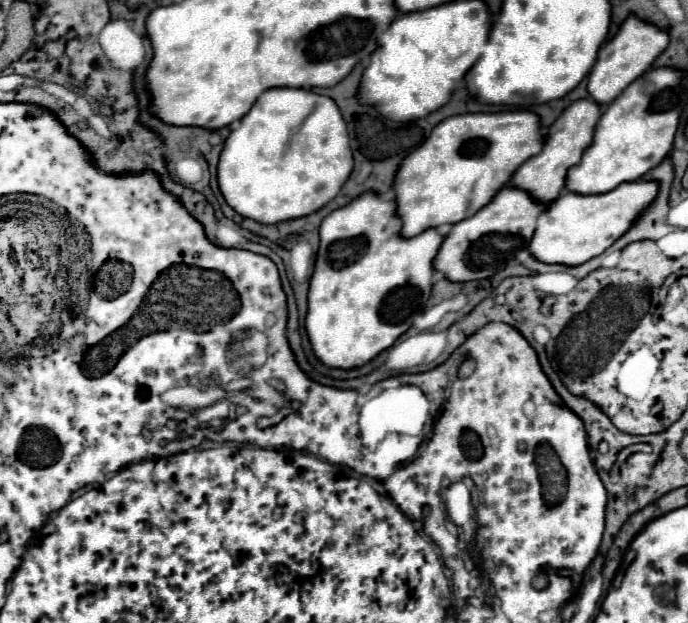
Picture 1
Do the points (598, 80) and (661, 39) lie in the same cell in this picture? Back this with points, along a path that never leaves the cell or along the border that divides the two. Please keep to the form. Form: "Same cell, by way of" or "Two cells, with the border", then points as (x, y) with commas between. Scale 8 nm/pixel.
Same cell, by way of (597, 76)

